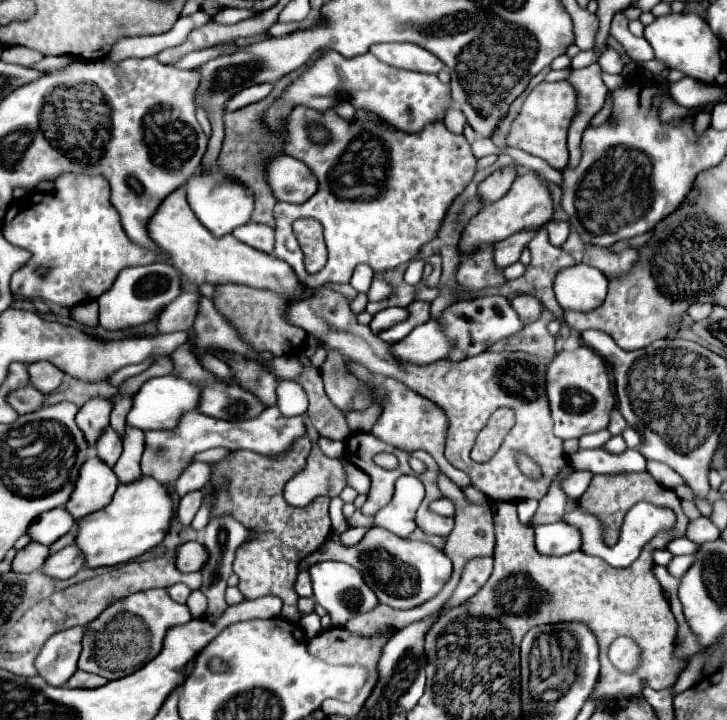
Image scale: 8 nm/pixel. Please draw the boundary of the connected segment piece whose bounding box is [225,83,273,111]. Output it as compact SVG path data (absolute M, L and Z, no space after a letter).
M263 83L263 85L253 85L253 87L247 87L239 93L235 93L227 103L225 103L225 111L235 111L235 109L243 109L251 103L257 103L261 99L265 99L269 93L271 93L273 85L271 83Z

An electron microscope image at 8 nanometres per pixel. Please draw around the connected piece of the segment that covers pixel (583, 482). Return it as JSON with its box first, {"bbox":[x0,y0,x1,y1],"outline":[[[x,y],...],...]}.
{"bbox":[563,471,593,499],"outline":[[[577,471],[577,473],[571,473],[571,475],[563,481],[565,493],[567,493],[569,497],[579,499],[579,497],[585,493],[585,489],[589,487],[591,477],[593,477],[591,471]]]}

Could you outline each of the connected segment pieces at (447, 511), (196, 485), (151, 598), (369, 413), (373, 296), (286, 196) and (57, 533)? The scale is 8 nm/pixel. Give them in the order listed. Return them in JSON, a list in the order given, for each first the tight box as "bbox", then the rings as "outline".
[{"bbox":[430,498,455,517],"outline":[[[441,498],[433,502],[433,507],[430,507],[430,509],[447,517],[452,517],[455,513],[455,505],[446,498]]]},{"bbox":[175,461,211,497],"outline":[[[195,461],[175,481],[175,493],[179,497],[183,497],[189,491],[203,489],[209,483],[209,479],[211,479],[211,463],[199,463],[199,461]]]},{"bbox":[79,589,191,681],"outline":[[[149,589],[119,599],[87,625],[79,669],[101,675],[109,681],[127,677],[147,665],[161,651],[169,627],[185,625],[191,619],[189,607],[175,603],[165,589]]]},{"bbox":[347,399,382,433],"outline":[[[378,399],[367,411],[363,411],[363,413],[349,413],[349,415],[347,415],[349,429],[351,429],[353,433],[355,433],[355,431],[369,431],[381,415],[382,410],[380,409],[382,409],[382,406],[380,399]]]},{"bbox":[367,277,391,301],"outline":[[[375,277],[367,293],[369,301],[381,301],[387,299],[391,294],[391,287],[385,279]]]},{"bbox":[265,155,317,203],"outline":[[[289,155],[271,157],[265,165],[265,179],[275,199],[285,203],[305,203],[317,191],[317,179],[311,169]]]},{"bbox":[29,507,75,545],"outline":[[[59,507],[55,511],[43,513],[29,529],[29,535],[33,541],[39,541],[43,545],[53,545],[59,537],[63,537],[71,527],[75,525],[75,519],[65,507]]]}]

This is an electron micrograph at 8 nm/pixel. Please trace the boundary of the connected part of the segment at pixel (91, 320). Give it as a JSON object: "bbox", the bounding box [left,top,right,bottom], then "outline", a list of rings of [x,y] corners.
{"bbox":[71,300,99,329],"outline":[[[97,300],[85,302],[88,303],[80,303],[71,309],[71,317],[83,326],[95,329],[99,324]]]}

